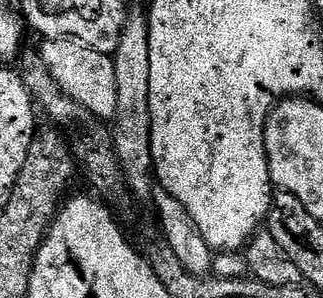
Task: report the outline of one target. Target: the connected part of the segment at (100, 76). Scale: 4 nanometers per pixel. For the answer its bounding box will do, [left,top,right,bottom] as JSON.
[42,38,118,119]

